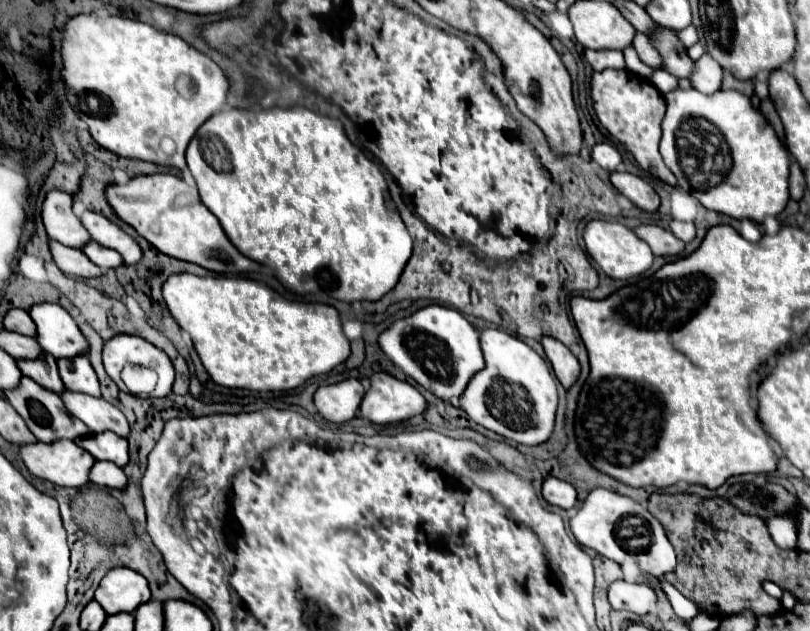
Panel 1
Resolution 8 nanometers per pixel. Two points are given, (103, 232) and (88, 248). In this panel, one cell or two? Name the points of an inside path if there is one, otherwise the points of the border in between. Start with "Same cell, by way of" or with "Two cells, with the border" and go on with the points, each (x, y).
Two cells, with the border (92, 240), (96, 241), (99, 245), (102, 245), (103, 247), (114, 249), (114, 252), (117, 252), (118, 256), (121, 256), (122, 264)

